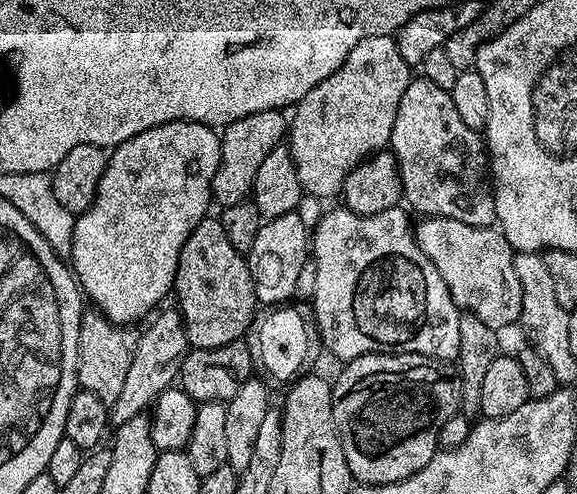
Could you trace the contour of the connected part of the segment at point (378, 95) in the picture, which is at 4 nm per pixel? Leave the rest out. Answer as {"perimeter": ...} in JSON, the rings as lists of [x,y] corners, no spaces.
{"perimeter":[[[376,35],[359,41],[359,45],[351,49],[347,61],[343,61],[327,81],[319,81],[307,97],[299,100],[287,127],[287,146],[295,161],[295,173],[299,173],[304,194],[322,201],[328,201],[332,195],[340,196],[345,178],[357,168],[357,164],[389,147],[391,129],[395,129],[395,113],[399,113],[399,101],[403,101],[403,89],[407,89],[410,78],[410,65],[399,54],[396,38],[393,35]]]}

